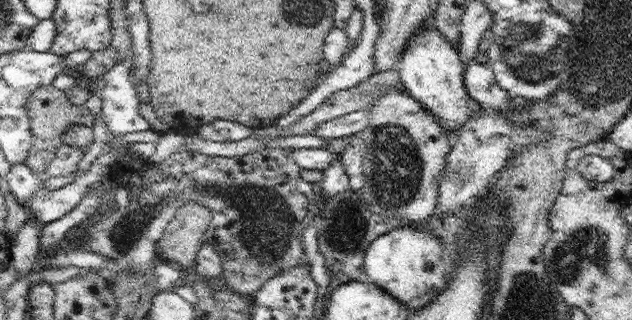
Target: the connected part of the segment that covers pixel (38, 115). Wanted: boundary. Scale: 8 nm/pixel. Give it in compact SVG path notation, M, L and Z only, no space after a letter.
M51 85L37 88L27 101L27 114L31 118L32 145L27 153L25 164L35 173L42 175L47 165L53 160L58 148L62 146L62 134L67 126L73 124L93 127L95 115L84 105L74 105L69 101L65 91L57 90Z

